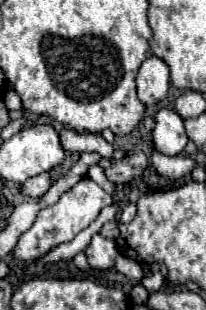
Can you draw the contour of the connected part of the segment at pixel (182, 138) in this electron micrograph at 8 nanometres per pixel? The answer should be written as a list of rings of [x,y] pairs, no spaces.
[[[160,108],[154,120],[156,120],[156,126],[152,130],[154,148],[158,148],[166,156],[178,156],[188,142],[182,116],[176,110]]]

